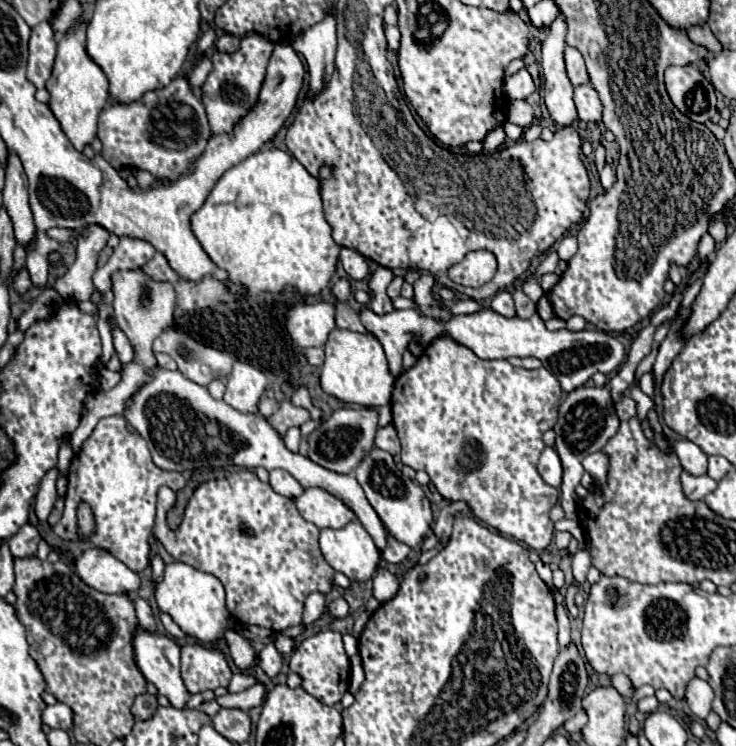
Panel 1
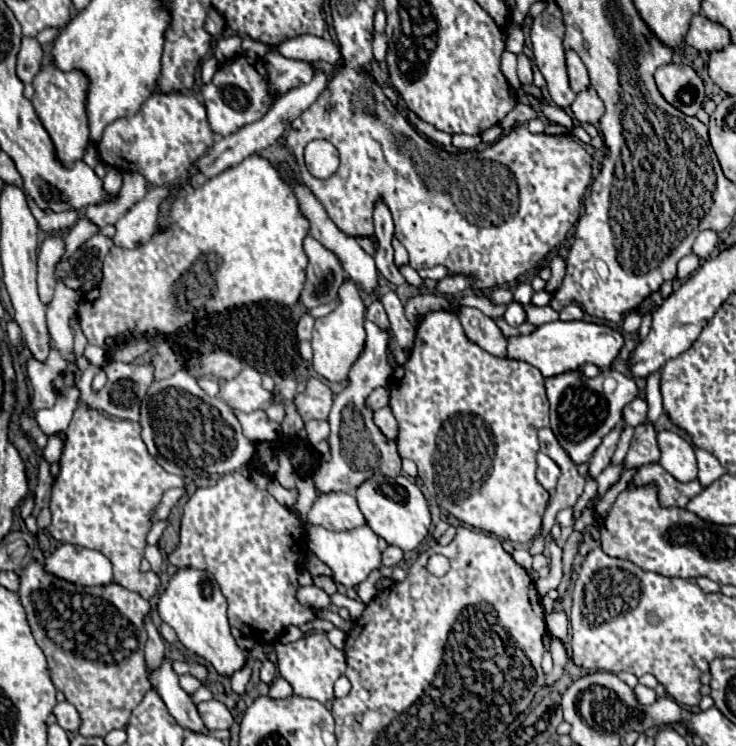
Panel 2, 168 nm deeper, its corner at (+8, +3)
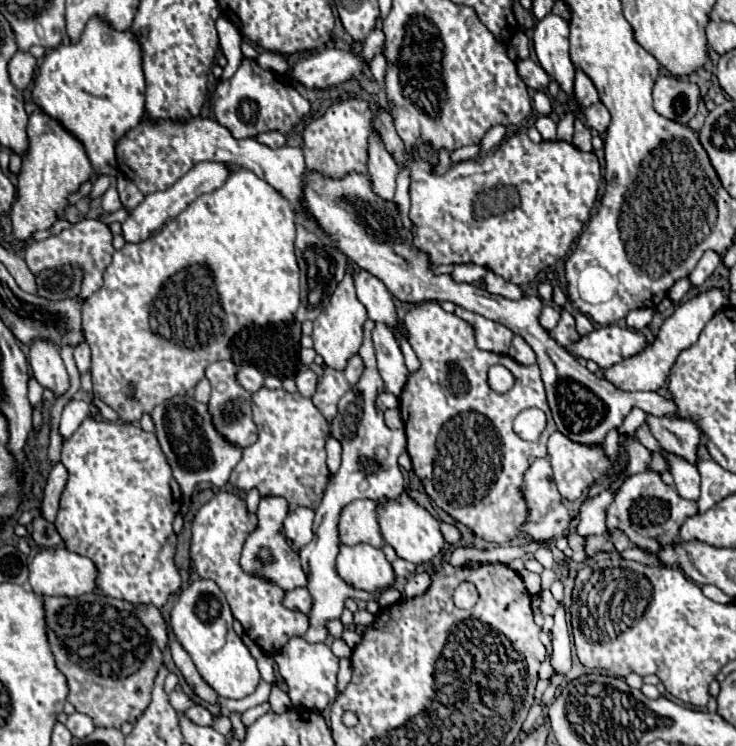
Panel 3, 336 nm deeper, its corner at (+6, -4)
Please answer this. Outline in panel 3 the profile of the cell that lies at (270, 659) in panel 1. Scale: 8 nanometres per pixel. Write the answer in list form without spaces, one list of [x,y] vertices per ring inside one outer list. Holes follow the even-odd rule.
[[[272,685],[272,691],[270,691],[270,699],[268,699],[268,703],[270,703],[270,707],[272,707],[274,713],[284,713],[286,709],[292,707],[290,697],[288,697],[278,685]]]

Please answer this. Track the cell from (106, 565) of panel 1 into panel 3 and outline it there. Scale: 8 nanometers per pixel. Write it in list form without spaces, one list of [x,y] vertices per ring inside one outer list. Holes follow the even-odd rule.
[[[64,547],[54,549],[42,549],[32,561],[30,561],[30,585],[36,595],[64,595],[64,597],[78,597],[84,593],[90,593],[96,589],[96,577],[98,569],[96,565],[78,553],[72,553]]]

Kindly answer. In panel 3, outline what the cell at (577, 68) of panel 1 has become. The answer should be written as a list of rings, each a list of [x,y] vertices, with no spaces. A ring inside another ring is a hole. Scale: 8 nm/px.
[[[576,69],[576,79],[574,79],[574,95],[580,103],[580,107],[588,107],[588,105],[594,105],[598,103],[598,91],[594,87],[594,83],[590,81],[590,77],[582,71],[582,69]]]

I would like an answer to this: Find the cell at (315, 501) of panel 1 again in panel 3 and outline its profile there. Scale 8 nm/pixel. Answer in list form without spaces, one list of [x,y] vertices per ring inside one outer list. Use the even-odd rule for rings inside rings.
[[[358,499],[354,503],[348,503],[342,509],[342,515],[338,519],[338,533],[340,543],[356,545],[356,543],[370,543],[374,547],[382,547],[384,539],[380,535],[376,513],[376,503],[370,499]]]

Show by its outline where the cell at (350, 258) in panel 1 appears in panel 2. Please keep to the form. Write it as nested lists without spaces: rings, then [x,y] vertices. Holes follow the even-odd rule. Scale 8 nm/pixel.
[[[346,280],[340,290],[338,290],[338,300],[340,304],[326,316],[318,318],[314,324],[314,334],[312,334],[312,348],[314,348],[314,370],[332,380],[332,382],[344,382],[348,376],[350,366],[356,362],[356,358],[360,356],[362,348],[364,348],[364,340],[366,340],[366,332],[364,332],[364,312],[366,306],[360,298],[360,292],[356,288],[354,282]]]

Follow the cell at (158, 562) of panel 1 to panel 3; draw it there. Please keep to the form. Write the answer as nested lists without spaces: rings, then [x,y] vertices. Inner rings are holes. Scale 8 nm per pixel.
[[[102,591],[80,597],[42,597],[42,603],[46,613],[46,635],[56,667],[68,679],[68,701],[78,713],[88,715],[94,721],[94,727],[120,729],[124,721],[136,723],[150,703],[152,683],[162,663],[162,645],[166,647],[168,643],[168,631],[160,611],[152,605],[132,605],[128,601],[112,599]]]

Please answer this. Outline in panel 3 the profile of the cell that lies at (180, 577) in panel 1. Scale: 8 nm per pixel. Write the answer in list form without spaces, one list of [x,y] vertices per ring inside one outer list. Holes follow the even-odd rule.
[[[198,579],[190,587],[186,587],[180,593],[178,603],[170,611],[170,627],[176,635],[176,639],[180,641],[180,645],[192,657],[202,679],[220,697],[242,699],[242,697],[254,693],[256,685],[260,683],[260,671],[258,671],[256,661],[250,655],[248,647],[234,633],[232,623],[234,623],[234,617],[224,599],[224,593],[210,579]]]

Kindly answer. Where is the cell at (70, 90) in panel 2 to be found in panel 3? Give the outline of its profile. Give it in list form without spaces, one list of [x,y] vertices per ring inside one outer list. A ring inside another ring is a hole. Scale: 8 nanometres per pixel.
[[[36,107],[34,113],[30,115],[28,139],[30,139],[30,149],[22,157],[22,173],[18,177],[18,197],[16,197],[16,203],[12,205],[12,227],[14,227],[16,239],[28,239],[34,231],[48,229],[58,219],[58,213],[62,213],[66,209],[66,197],[72,191],[76,191],[80,187],[80,183],[84,183],[86,179],[90,179],[94,175],[84,145],[66,127],[62,127],[60,121],[46,115],[40,107]]]

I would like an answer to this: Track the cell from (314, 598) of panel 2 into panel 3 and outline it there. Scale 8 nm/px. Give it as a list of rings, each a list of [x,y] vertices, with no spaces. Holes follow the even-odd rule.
[[[294,589],[294,591],[288,591],[286,597],[284,597],[284,605],[292,611],[302,611],[302,613],[310,613],[310,593],[306,589]]]

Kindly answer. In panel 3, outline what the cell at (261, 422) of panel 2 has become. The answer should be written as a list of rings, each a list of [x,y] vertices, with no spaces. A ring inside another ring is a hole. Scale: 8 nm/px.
[[[216,361],[206,367],[206,379],[212,385],[212,395],[208,401],[208,409],[212,413],[216,429],[230,441],[240,445],[242,449],[256,443],[258,439],[258,429],[252,421],[252,415],[246,407],[246,395],[250,395],[246,389],[242,389],[236,381],[236,365],[232,361]]]

